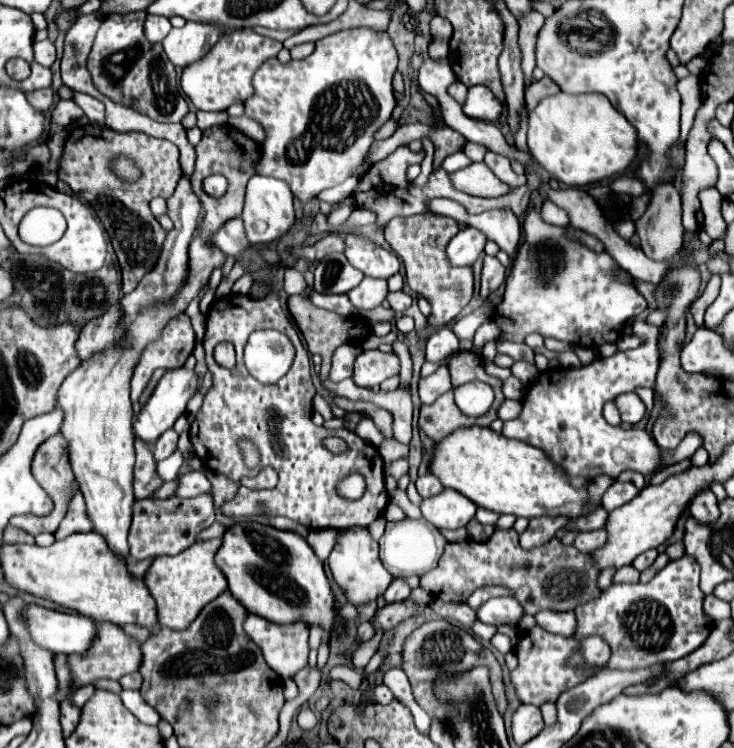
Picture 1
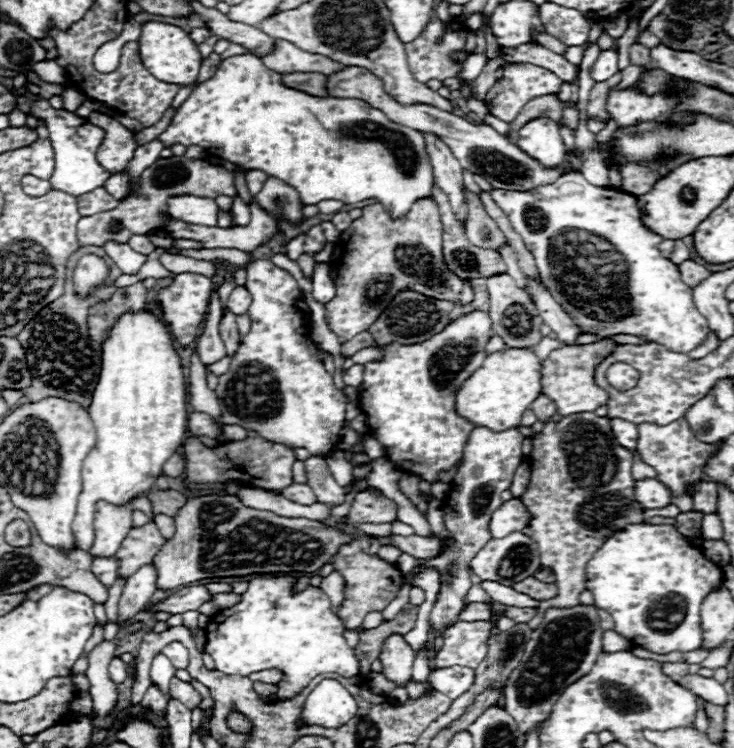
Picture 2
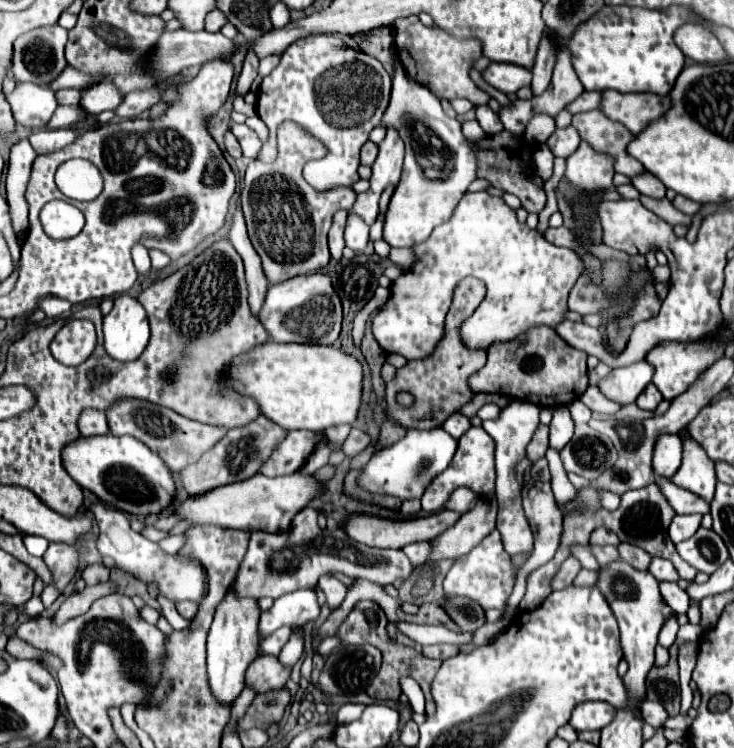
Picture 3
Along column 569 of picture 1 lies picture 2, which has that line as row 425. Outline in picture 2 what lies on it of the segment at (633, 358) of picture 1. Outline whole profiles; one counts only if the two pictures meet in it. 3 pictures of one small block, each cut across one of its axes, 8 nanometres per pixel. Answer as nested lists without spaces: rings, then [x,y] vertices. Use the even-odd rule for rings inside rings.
[[[474,310],[456,320],[452,320],[440,334],[424,340],[420,344],[386,344],[376,346],[384,352],[384,358],[378,362],[364,364],[364,380],[358,386],[360,408],[368,418],[370,434],[380,440],[386,448],[386,458],[400,466],[400,470],[426,480],[430,484],[438,482],[440,472],[448,472],[460,458],[468,434],[474,430],[472,422],[460,418],[454,410],[456,390],[468,380],[484,362],[486,344],[492,338],[492,320],[488,312]]]

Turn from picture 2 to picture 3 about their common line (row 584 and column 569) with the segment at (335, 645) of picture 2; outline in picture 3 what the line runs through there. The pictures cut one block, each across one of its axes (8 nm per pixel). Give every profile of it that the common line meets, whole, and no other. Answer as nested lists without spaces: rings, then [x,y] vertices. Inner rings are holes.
[[[486,190],[468,192],[460,200],[450,222],[434,228],[430,238],[424,244],[418,244],[414,250],[414,262],[410,268],[402,272],[400,278],[392,282],[390,300],[372,316],[372,334],[380,348],[388,354],[402,354],[406,360],[422,360],[428,358],[438,340],[444,338],[444,318],[452,302],[452,290],[458,280],[466,276],[476,276],[486,282],[486,300],[474,310],[470,318],[462,324],[462,344],[472,350],[486,350],[494,342],[510,342],[518,336],[526,334],[530,328],[550,326],[556,328],[566,320],[566,300],[574,282],[582,274],[582,260],[570,248],[560,248],[550,244],[538,230],[520,224],[516,218],[516,210],[512,210],[500,196],[490,196]]]

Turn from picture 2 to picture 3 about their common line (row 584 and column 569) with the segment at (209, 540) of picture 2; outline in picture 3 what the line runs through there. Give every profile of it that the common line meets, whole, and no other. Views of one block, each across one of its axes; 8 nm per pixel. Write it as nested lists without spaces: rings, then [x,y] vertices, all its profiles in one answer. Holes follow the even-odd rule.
[[[582,142],[578,150],[568,158],[566,180],[572,188],[580,190],[606,190],[612,188],[614,158],[604,152],[596,152],[588,142]]]

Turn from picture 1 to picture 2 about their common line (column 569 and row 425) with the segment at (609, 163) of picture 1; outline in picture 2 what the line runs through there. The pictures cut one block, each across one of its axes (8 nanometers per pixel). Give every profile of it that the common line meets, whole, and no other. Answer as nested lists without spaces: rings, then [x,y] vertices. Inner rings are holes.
[[[150,310],[124,312],[112,326],[108,338],[102,342],[102,370],[88,408],[96,430],[96,446],[86,456],[82,468],[82,494],[78,498],[76,516],[72,522],[72,534],[76,548],[88,552],[94,544],[94,506],[98,500],[112,504],[130,502],[134,496],[144,494],[162,474],[162,464],[182,446],[186,432],[186,384],[182,374],[182,362],[174,348],[174,338],[168,326]]]

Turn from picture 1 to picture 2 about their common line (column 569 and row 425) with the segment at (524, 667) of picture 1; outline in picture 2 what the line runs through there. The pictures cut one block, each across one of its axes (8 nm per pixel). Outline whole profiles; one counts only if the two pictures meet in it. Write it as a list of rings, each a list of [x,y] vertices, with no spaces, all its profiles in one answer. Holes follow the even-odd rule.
[[[680,418],[668,426],[658,426],[658,424],[638,424],[638,444],[636,444],[638,454],[646,464],[650,464],[658,472],[658,480],[670,488],[674,494],[686,494],[684,484],[696,478],[702,478],[702,468],[708,458],[712,458],[718,452],[718,442],[700,442],[694,432],[688,426],[686,418]]]

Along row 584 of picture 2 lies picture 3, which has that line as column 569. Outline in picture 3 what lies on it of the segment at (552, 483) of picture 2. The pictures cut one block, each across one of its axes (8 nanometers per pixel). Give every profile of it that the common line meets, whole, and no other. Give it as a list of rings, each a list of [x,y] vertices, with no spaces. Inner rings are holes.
[[[570,556],[568,560],[564,560],[564,564],[562,564],[562,568],[560,568],[560,572],[554,576],[554,580],[552,580],[552,590],[562,590],[562,588],[566,588],[566,586],[570,586],[572,582],[574,582],[574,578],[576,578],[576,574],[580,572],[580,562],[578,562],[578,558],[574,558],[574,556]]]

